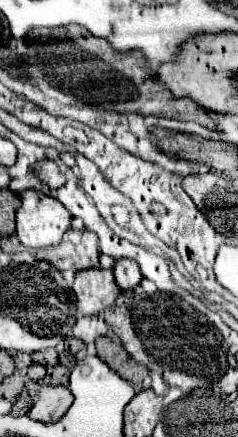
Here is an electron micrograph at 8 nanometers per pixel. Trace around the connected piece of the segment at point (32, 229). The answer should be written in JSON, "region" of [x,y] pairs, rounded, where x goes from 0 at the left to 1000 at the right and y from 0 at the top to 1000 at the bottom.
{"region":[[[105,432],[88,442],[88,474],[71,478],[71,542],[105,565],[172,570],[172,565],[248,561],[290,515],[298,515],[298,492],[265,474],[265,465],[248,465],[231,451],[181,446],[155,432]]]}

